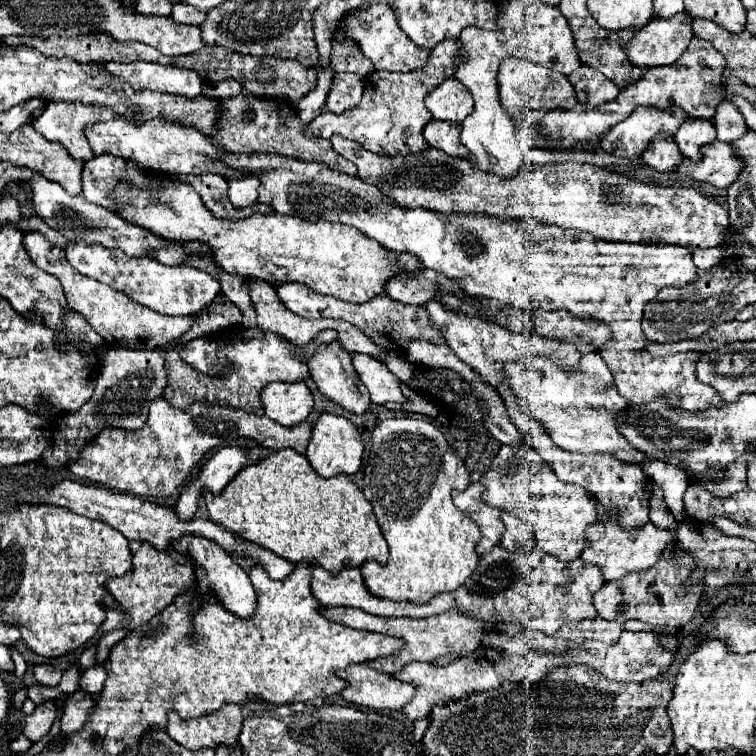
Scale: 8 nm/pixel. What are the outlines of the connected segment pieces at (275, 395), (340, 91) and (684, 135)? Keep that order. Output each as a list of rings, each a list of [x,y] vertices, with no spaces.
[[[303,381],[293,385],[267,385],[261,401],[265,415],[283,427],[299,425],[313,409],[313,395]]]
[[[339,73],[333,79],[325,105],[333,113],[343,113],[361,101],[361,93],[363,93],[363,79],[359,79],[359,75]]]
[[[711,121],[683,123],[683,127],[679,127],[679,131],[673,139],[675,139],[683,157],[689,157],[691,161],[699,161],[701,159],[701,147],[715,139],[715,127]]]

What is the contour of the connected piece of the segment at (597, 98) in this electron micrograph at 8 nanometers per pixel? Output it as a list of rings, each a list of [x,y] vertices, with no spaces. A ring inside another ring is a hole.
[[[581,65],[579,71],[569,75],[569,81],[577,93],[577,101],[589,107],[599,107],[619,95],[619,87],[615,83],[587,65]]]

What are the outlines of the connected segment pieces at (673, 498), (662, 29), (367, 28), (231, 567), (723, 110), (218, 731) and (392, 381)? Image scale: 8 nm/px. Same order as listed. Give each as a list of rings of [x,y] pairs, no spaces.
[[[657,459],[647,463],[647,467],[641,467],[641,469],[653,481],[653,485],[663,487],[665,503],[669,505],[675,519],[679,523],[681,521],[691,521],[691,517],[683,509],[683,483],[689,483],[687,473],[681,471],[675,465],[669,465],[669,463],[663,463],[663,461],[657,461]]]
[[[685,11],[669,19],[655,17],[625,43],[627,59],[643,69],[675,63],[693,39],[691,21],[693,17]]]
[[[371,3],[367,9],[351,11],[337,25],[333,39],[355,41],[359,45],[361,53],[373,61],[377,71],[383,69],[383,71],[409,73],[409,71],[417,71],[427,65],[429,51],[423,51],[423,47],[415,47],[415,43],[411,43],[411,39],[407,39],[407,35],[403,35],[403,31],[393,23],[393,9],[389,3]]]
[[[185,535],[181,539],[177,539],[173,543],[173,549],[179,551],[181,555],[191,557],[197,565],[201,565],[207,571],[209,577],[209,589],[213,593],[213,597],[219,599],[219,603],[223,603],[223,607],[227,611],[231,611],[233,615],[241,617],[241,619],[251,619],[255,613],[255,589],[249,581],[249,575],[235,563],[235,559],[231,555],[227,555],[221,547],[215,547],[215,543],[207,543],[207,539],[199,539],[195,535]]]
[[[721,103],[717,107],[715,127],[717,127],[717,139],[723,141],[737,141],[747,133],[745,119],[733,103]]]
[[[223,707],[219,715],[203,715],[203,719],[181,721],[175,711],[169,711],[169,725],[167,735],[177,741],[179,745],[199,751],[205,747],[235,747],[237,737],[243,727],[243,713],[241,707]]]
[[[353,355],[353,367],[359,373],[359,379],[367,387],[371,401],[377,405],[383,405],[387,401],[407,401],[407,397],[401,391],[401,381],[397,375],[393,375],[383,363],[373,359],[371,355]]]

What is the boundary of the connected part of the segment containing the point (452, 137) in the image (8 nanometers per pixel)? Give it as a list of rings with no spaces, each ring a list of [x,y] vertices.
[[[429,121],[423,127],[423,139],[429,147],[441,149],[451,157],[465,157],[467,153],[463,151],[463,145],[459,143],[459,127],[455,123],[447,123],[447,121]]]

